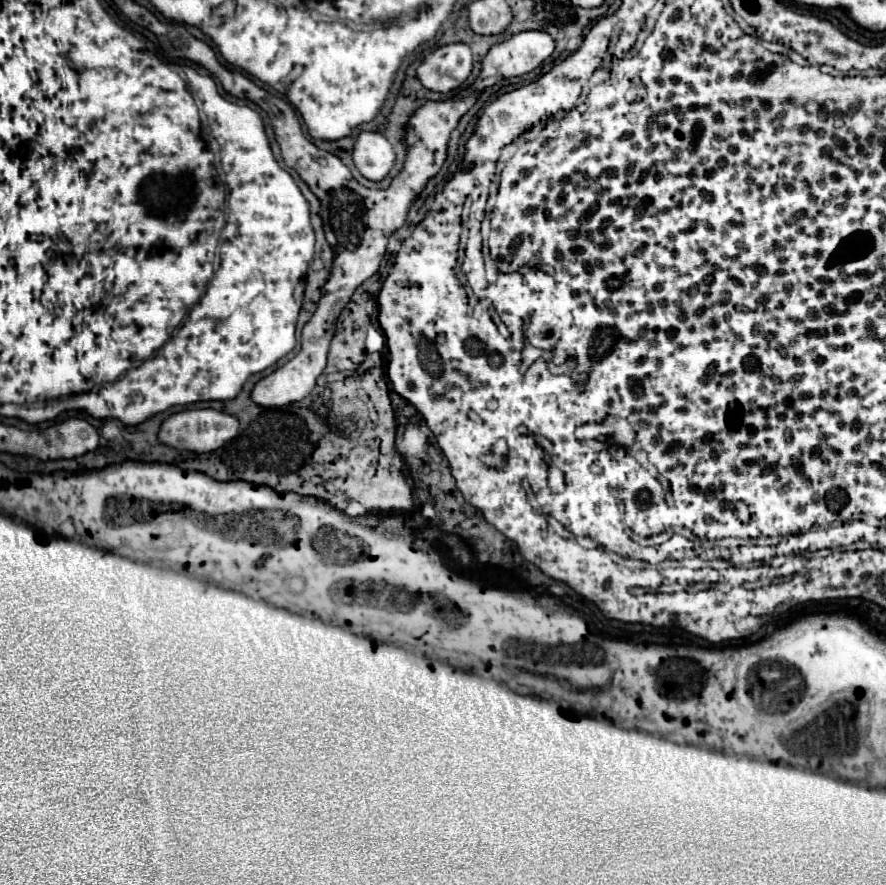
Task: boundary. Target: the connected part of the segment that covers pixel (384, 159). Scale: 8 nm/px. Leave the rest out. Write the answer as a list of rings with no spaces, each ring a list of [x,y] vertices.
[[[361,132],[355,142],[353,162],[367,180],[381,182],[395,166],[395,150],[383,134]]]

